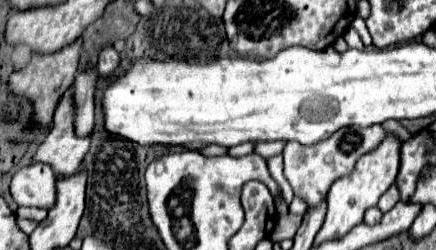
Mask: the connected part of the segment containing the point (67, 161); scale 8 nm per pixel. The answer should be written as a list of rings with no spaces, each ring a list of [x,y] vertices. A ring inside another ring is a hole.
[[[67,90],[57,104],[53,126],[41,142],[33,162],[51,164],[57,178],[73,174],[81,166],[91,140],[91,134],[79,136],[75,132],[75,100],[73,92]]]

